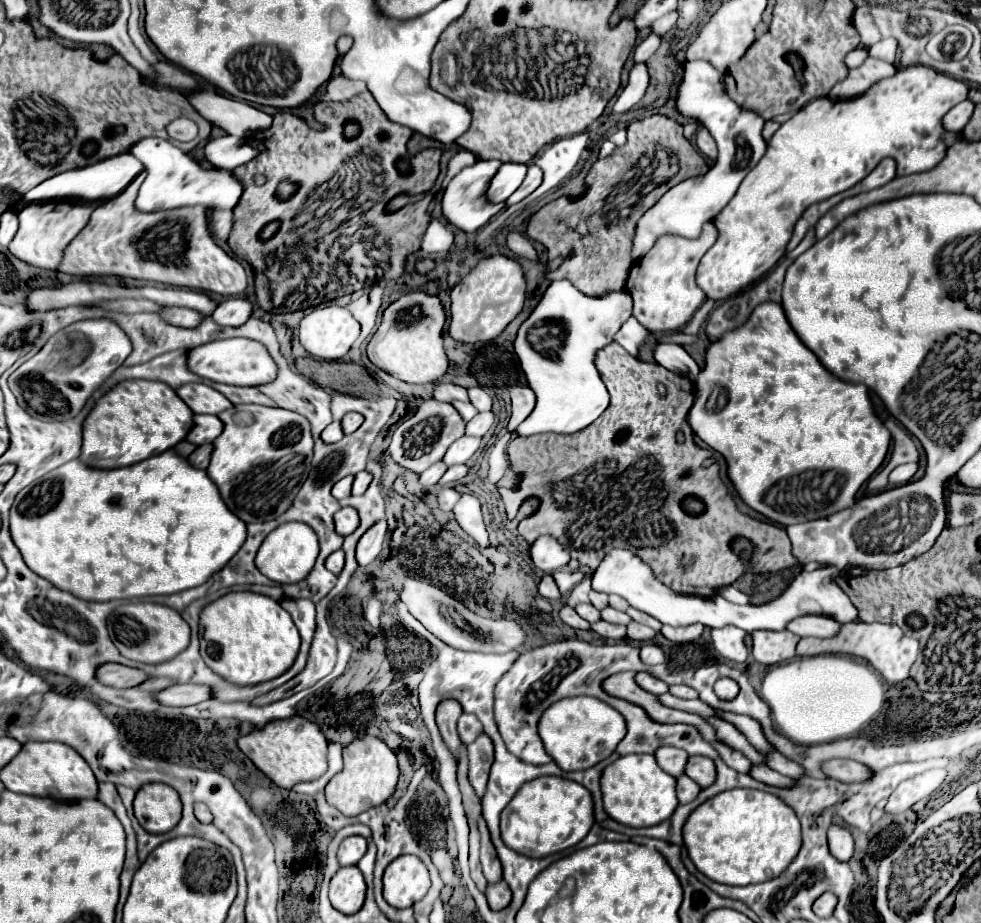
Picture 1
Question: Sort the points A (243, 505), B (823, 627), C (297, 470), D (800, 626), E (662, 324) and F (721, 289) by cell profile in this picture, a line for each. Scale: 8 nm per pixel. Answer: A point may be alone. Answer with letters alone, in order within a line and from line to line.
A C
B D
E
F

